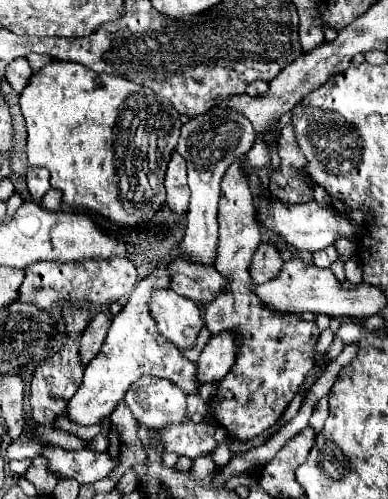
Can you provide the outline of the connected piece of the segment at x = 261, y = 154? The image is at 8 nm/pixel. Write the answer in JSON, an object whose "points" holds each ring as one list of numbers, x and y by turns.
{"points":[[256,139,252,151,246,153,246,163,252,165,252,167,256,167,256,169,258,169,258,167,264,167,264,165,270,163,270,159,268,159,268,151,266,151,266,145,262,143,262,139]]}

